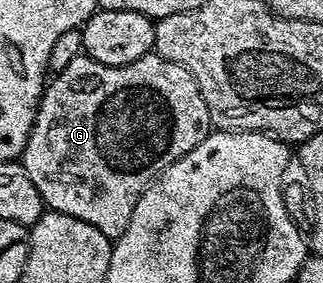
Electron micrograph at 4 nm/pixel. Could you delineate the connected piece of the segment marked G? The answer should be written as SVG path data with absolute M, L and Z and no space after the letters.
M83 52L76 56L76 60L72 60L72 64L68 64L68 68L57 71L45 83L42 99L38 101L38 117L34 119L32 132L28 136L28 144L24 144L20 161L24 172L28 172L28 180L36 184L36 192L40 192L43 203L53 213L76 216L76 220L84 220L84 224L92 224L92 228L100 228L100 232L104 232L106 238L116 240L124 232L124 228L128 228L128 220L132 220L132 208L136 208L136 200L146 191L147 186L176 160L192 152L192 148L196 148L196 144L203 142L211 132L208 104L204 104L204 96L192 72L188 72L188 68L167 58L161 58L159 54L153 52L140 56L140 60L132 60L132 64L123 66L100 64Z

